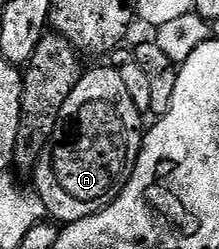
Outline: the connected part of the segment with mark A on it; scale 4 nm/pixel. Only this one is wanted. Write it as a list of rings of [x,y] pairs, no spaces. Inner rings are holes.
[[[104,66],[104,68],[95,68],[92,72],[84,71],[82,75],[80,75],[79,80],[75,83],[73,90],[69,94],[69,98],[65,98],[65,106],[61,106],[61,114],[59,115],[55,132],[51,135],[50,145],[41,154],[39,165],[37,165],[33,173],[33,179],[35,179],[34,191],[42,199],[46,215],[50,217],[52,221],[58,222],[63,226],[76,224],[78,220],[84,220],[93,215],[93,213],[100,212],[103,208],[108,208],[108,206],[123,193],[123,187],[129,182],[129,178],[135,169],[139,152],[143,149],[143,137],[145,135],[145,124],[143,128],[143,120],[144,117],[139,113],[132,99],[129,98],[128,88],[121,82],[121,74],[117,69]]]

